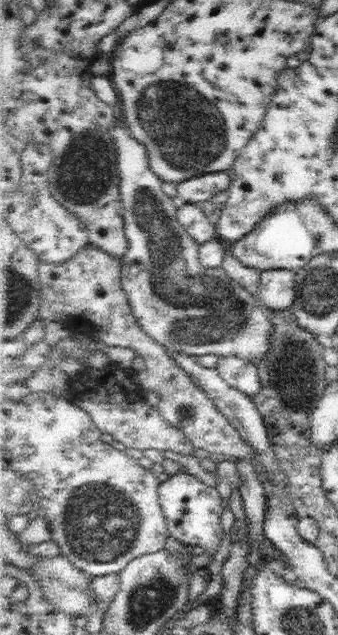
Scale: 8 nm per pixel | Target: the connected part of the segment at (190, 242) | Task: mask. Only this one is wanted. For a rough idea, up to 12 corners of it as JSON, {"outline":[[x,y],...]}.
{"outline":[[114,125],[142,327],[176,351],[266,359],[274,310],[202,264],[149,146]]}

